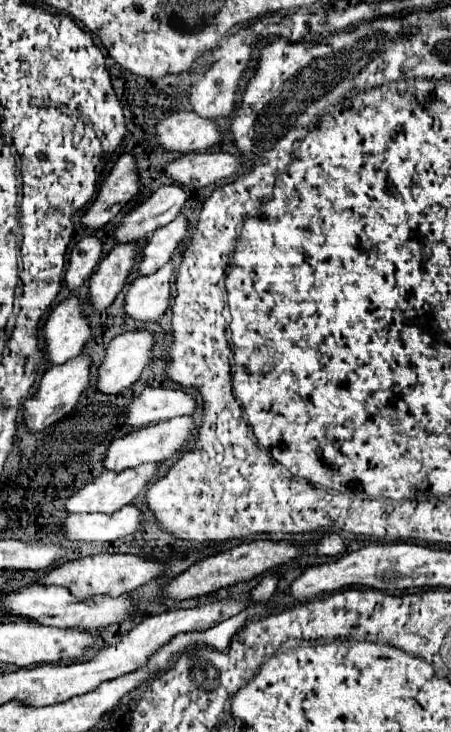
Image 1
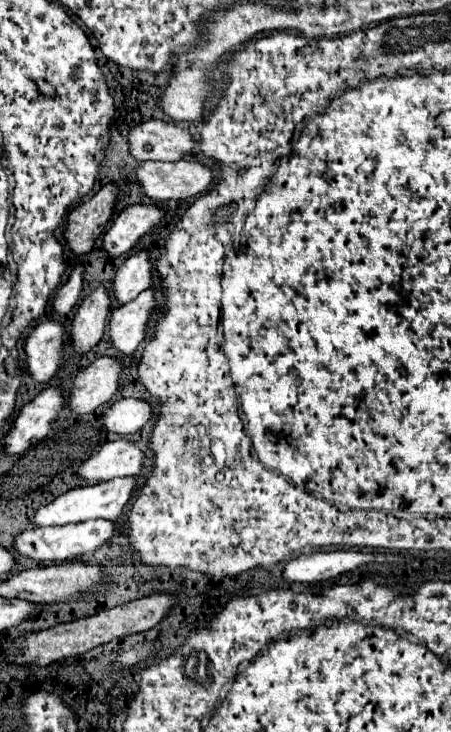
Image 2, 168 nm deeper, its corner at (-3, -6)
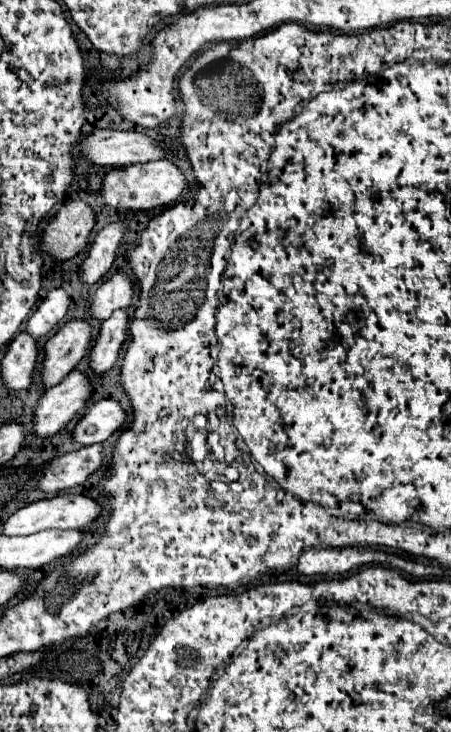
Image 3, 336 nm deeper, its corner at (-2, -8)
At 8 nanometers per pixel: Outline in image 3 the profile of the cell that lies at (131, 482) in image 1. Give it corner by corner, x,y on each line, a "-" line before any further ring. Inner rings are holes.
58,493
50,499
34,501
22,509
18,509
4,525
4,535
32,535
44,529
84,529
92,521
96,521
102,513
102,503
88,495
72,495

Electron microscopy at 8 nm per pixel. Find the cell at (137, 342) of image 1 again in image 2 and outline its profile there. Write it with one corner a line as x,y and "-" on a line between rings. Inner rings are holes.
101,357
89,363
73,379
73,389
67,399
69,409
77,415
97,411
117,393
119,375
121,375
121,365
111,357

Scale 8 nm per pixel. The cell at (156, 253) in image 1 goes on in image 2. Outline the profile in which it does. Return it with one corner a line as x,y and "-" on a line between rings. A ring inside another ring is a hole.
137,251
115,271
111,293
123,305
133,301
149,285
151,285
151,255
149,251

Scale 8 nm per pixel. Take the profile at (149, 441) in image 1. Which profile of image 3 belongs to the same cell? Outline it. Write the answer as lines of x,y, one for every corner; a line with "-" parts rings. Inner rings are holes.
102,443
82,447
80,451
68,453
60,459
54,459
46,465
42,479
38,483
44,493
60,493
64,489
72,489
82,485
96,469
102,467

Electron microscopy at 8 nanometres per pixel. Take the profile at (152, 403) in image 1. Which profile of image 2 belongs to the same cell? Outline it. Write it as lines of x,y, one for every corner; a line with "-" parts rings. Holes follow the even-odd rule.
117,399
101,415
107,431
117,435
133,435
151,419
151,407
141,399

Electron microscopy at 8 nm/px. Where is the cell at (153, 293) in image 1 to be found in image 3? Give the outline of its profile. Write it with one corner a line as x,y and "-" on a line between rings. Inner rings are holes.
118,309
102,323
90,363
96,373
106,373
116,363
124,343
128,341
128,321
128,309

